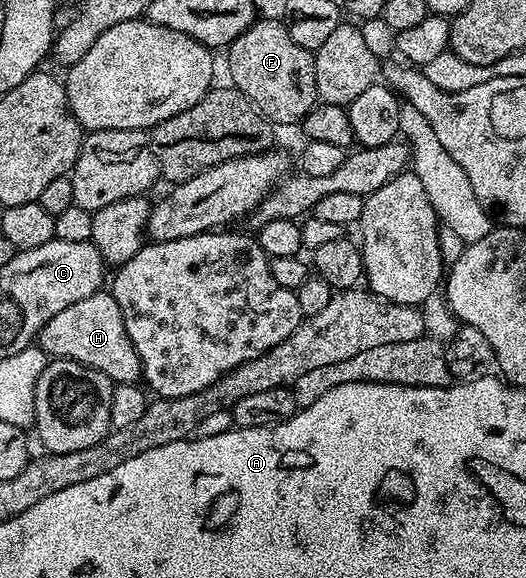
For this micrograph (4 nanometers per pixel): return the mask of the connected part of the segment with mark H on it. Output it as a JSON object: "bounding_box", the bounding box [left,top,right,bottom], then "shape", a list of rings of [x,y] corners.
{"bounding_box":[37,290,142,384],"shape":[[[109,290],[97,291],[92,297],[84,297],[84,301],[76,301],[76,305],[68,305],[68,309],[60,309],[56,317],[52,317],[38,330],[37,346],[55,359],[71,359],[80,361],[92,369],[100,369],[115,384],[138,383],[142,379],[142,362],[128,337],[128,329],[124,329],[124,317],[120,313],[120,305],[116,305],[113,294]]]}

